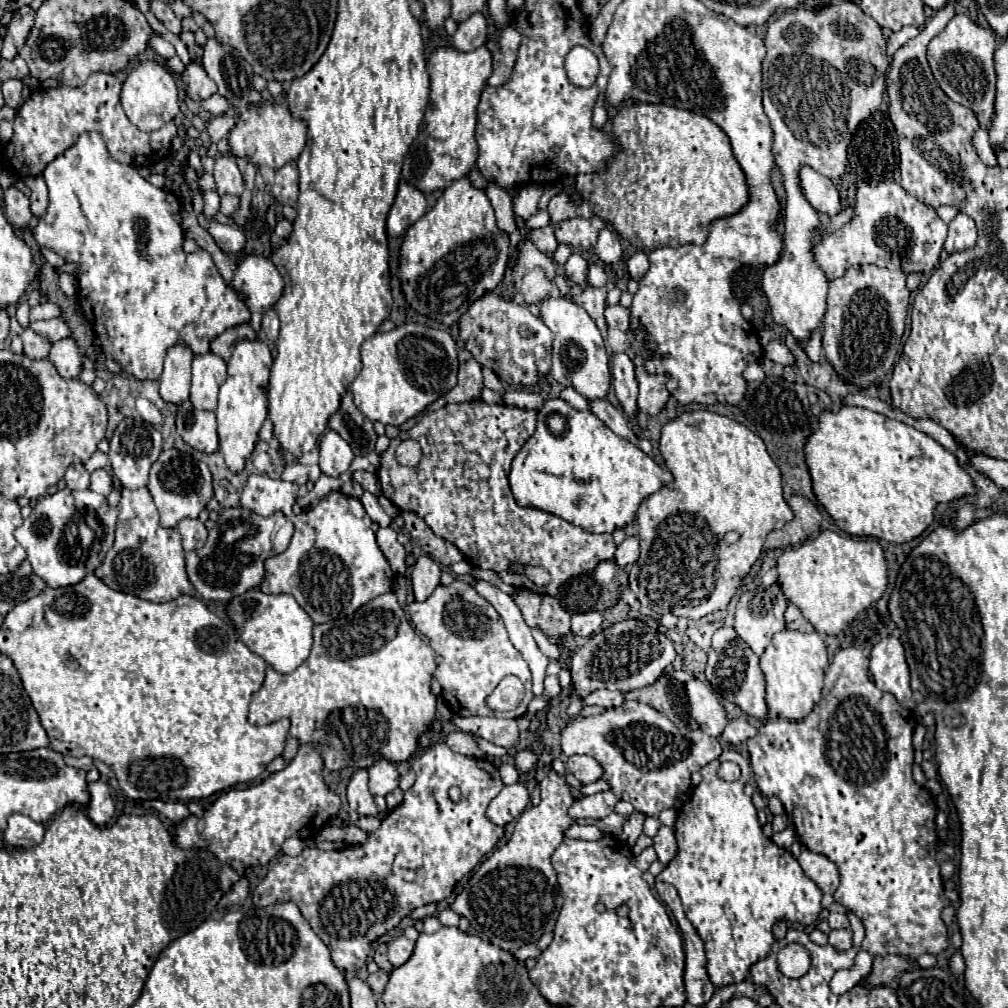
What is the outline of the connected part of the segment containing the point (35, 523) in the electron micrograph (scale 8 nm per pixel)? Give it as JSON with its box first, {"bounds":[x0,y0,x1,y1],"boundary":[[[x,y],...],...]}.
{"bounds":[14,488,116,588],"boundary":[[[64,488],[38,500],[32,514],[14,532],[14,536],[28,552],[34,572],[50,588],[64,588],[78,584],[88,572],[94,572],[102,564],[108,548],[114,542],[116,516],[116,510],[108,506],[104,496],[92,490],[74,492]]]}

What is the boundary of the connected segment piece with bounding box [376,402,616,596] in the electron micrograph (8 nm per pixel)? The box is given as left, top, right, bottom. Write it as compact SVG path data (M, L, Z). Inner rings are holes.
M484 402L446 404L446 408L440 408L432 414L424 414L424 418L406 434L400 434L398 438L390 440L388 450L380 456L380 468L376 476L380 482L382 494L388 500L392 500L392 504L396 504L400 510L418 514L436 536L454 544L472 566L494 570L500 576L500 580L504 580L514 588L526 588L536 594L558 596L560 588L570 578L580 574L590 574L594 572L598 562L612 560L616 552L616 544L612 534L590 534L550 512L544 512L538 508L522 508L516 504L508 484L510 464L514 456L520 452L520 448L524 446L524 442L534 434L536 414L538 414L536 410L514 408L506 404L492 404L492 406ZM404 438L412 438L422 446L422 460L416 468L404 468L394 458L396 446ZM512 562L542 566L552 574L552 582L548 586L534 586L526 576L508 572L508 566Z

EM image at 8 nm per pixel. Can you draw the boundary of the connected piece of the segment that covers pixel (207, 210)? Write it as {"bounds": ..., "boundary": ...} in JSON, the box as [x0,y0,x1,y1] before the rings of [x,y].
{"bounds":[204,190,220,220],"boundary":[[[206,190],[204,192],[204,216],[206,216],[206,220],[214,220],[218,208],[220,208],[220,196],[212,190]]]}

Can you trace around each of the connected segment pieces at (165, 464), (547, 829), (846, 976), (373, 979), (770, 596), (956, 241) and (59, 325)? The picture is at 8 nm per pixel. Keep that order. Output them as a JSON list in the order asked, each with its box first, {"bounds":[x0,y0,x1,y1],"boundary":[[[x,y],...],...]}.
[{"bounds":[148,448,212,528],"boundary":[[[172,448],[164,450],[160,454],[160,460],[152,464],[148,490],[160,512],[160,524],[164,528],[174,528],[184,518],[198,518],[198,514],[206,508],[208,500],[212,498],[212,474],[204,462]]]},{"bounds":[452,768,592,954],"boundary":[[[548,768],[540,788],[542,802],[528,808],[518,818],[508,842],[498,846],[482,862],[482,866],[470,876],[464,890],[452,902],[452,910],[466,916],[476,932],[512,954],[524,944],[538,942],[544,932],[554,930],[562,908],[562,892],[550,858],[564,840],[564,832],[572,824],[592,824],[590,820],[576,820],[568,816],[568,808],[574,804],[576,796],[566,780],[552,768]]]},{"bounds":[830,968,856,994],"boundary":[[[852,968],[850,970],[838,970],[830,980],[830,988],[834,994],[844,994],[854,986],[856,984],[852,984]]]},{"bounds":[366,970,388,994],"boundary":[[[378,970],[376,974],[370,974],[368,978],[366,978],[366,984],[372,988],[372,992],[374,994],[382,994],[384,992],[384,988],[386,988],[386,984],[388,984],[388,974],[386,972],[382,972],[382,970]]]},{"bounds":[734,584,788,656],"boundary":[[[780,584],[760,588],[754,596],[744,592],[736,604],[734,628],[738,636],[760,656],[772,636],[786,628],[784,610],[788,600]]]},{"bounds":[944,214,978,252],"boundary":[[[958,214],[950,224],[948,224],[948,238],[944,242],[944,250],[946,252],[958,252],[958,250],[968,250],[974,248],[978,238],[978,230],[976,224],[970,216],[966,214]]]},{"bounds":[30,318,72,342],"boundary":[[[52,318],[52,320],[38,320],[38,322],[32,322],[30,328],[44,336],[46,340],[50,342],[58,342],[62,338],[68,338],[72,332],[70,332],[70,326],[66,324],[64,318]]]}]

